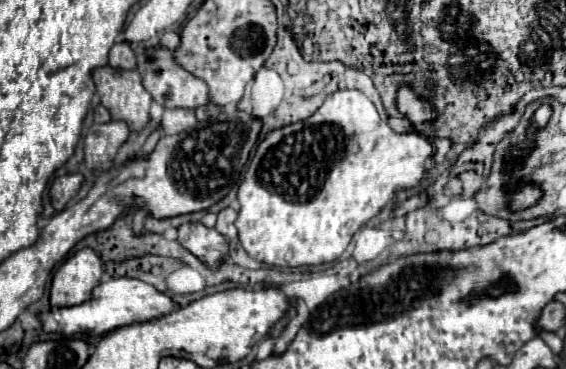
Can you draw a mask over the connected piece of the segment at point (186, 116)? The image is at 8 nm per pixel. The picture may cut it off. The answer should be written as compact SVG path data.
M169 108L163 112L163 120L161 120L161 128L165 134L179 134L195 124L197 124L195 110L189 108Z

